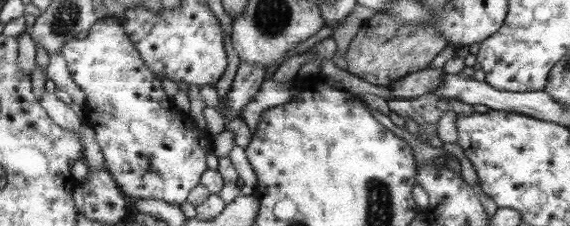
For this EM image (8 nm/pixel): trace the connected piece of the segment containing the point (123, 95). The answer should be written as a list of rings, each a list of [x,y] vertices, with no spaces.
[[[108,16],[97,20],[85,39],[66,40],[61,53],[72,79],[86,93],[83,109],[87,118],[84,123],[94,130],[106,168],[124,195],[130,198],[163,199],[176,205],[184,203],[190,191],[201,184],[202,175],[208,168],[206,154],[212,152],[213,135],[206,129],[197,128],[190,114],[170,101],[160,79],[142,59],[118,19]]]

